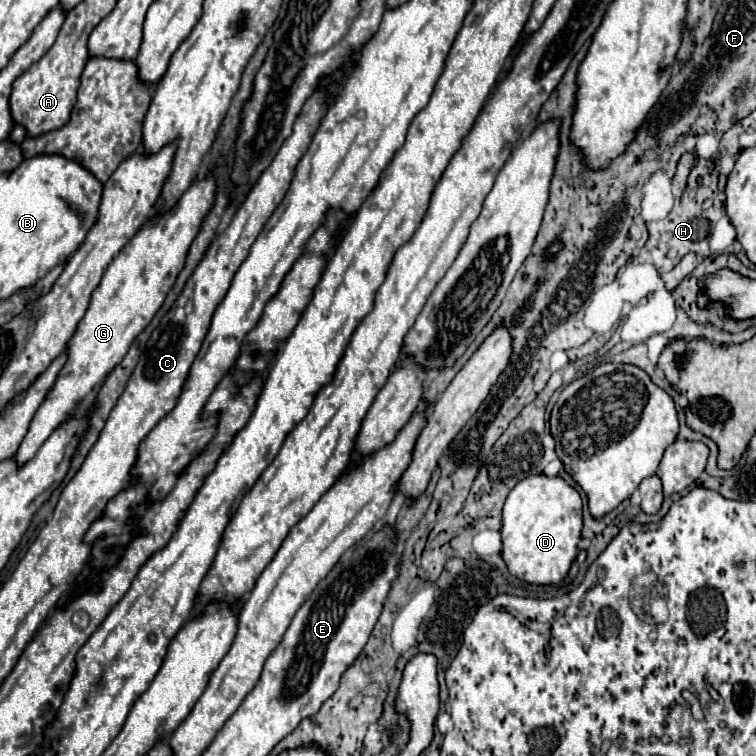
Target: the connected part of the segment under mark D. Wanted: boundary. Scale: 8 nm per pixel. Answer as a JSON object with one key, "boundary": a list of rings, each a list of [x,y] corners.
{"boundary":[[[529,476],[521,480],[507,496],[503,506],[503,526],[501,526],[501,556],[507,564],[509,574],[529,584],[545,586],[559,584],[575,556],[577,544],[581,540],[583,502],[575,488],[571,488],[559,476]]]}

